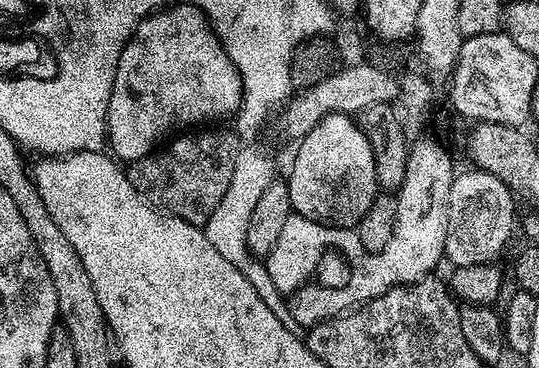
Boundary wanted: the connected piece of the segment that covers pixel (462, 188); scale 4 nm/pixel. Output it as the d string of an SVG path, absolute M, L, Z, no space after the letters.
M468 168L468 173L456 172L453 183L449 187L449 227L445 247L445 257L452 266L490 265L495 256L507 245L511 232L517 229L517 198L511 188L497 175L487 173L483 169Z

